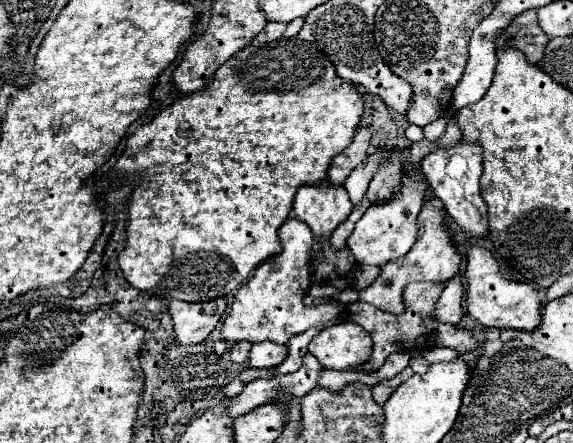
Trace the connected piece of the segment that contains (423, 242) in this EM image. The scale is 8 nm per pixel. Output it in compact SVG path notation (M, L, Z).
M433 198L429 204L423 206L419 220L417 220L417 228L419 228L419 232L417 232L415 246L401 260L387 262L381 266L381 274L377 276L377 280L359 292L361 302L373 304L381 311L401 314L403 312L399 312L399 300L403 298L403 290L407 284L411 284L411 282L445 284L453 276L457 276L457 272L451 272L451 268L459 268L461 256L455 252L451 238L447 234L447 228L443 226L443 203L439 199Z

